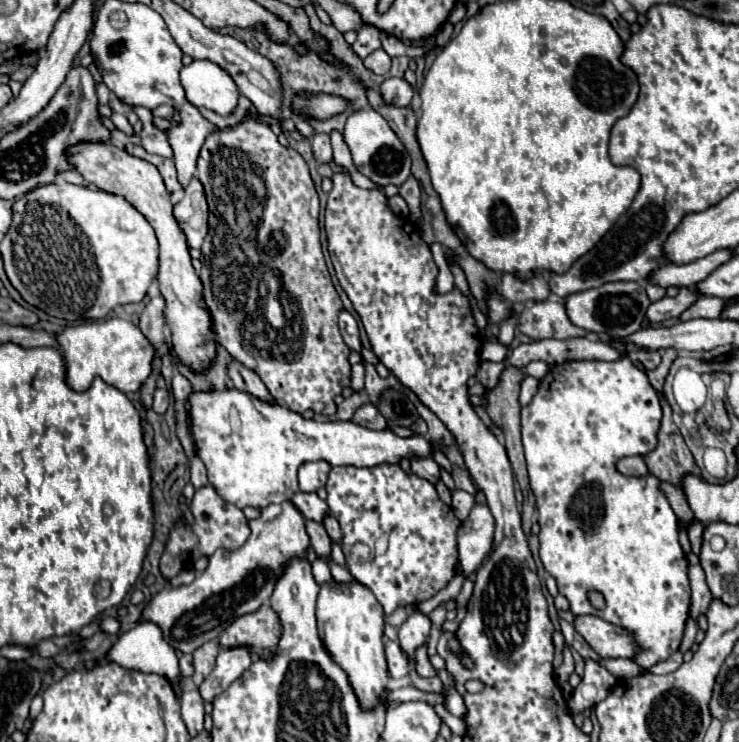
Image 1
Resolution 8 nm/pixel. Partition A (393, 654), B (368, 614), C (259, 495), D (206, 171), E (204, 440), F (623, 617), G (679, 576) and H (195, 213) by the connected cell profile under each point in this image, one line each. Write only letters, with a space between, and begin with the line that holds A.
A
B
C E
D
F G
H

